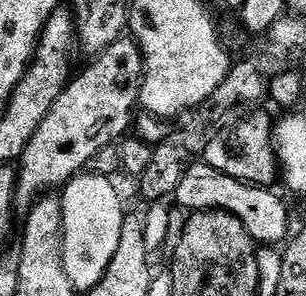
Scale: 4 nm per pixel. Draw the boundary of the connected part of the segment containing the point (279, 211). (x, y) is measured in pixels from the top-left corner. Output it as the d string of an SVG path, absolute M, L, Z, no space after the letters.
M194 162L185 169L174 195L174 202L182 209L188 210L187 212L224 210L227 214L238 216L238 220L246 224L246 232L250 232L256 243L268 248L283 243L289 237L288 206L275 194L275 189L267 186L250 186L234 176L226 176L226 172L218 172L218 168L210 168L208 162Z

